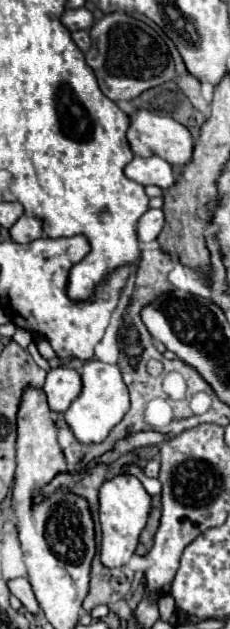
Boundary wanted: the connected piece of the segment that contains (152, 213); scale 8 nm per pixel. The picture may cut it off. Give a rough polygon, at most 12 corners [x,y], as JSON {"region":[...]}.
{"region":[[149,209],[137,221],[137,239],[157,239],[165,223],[161,209]]}

